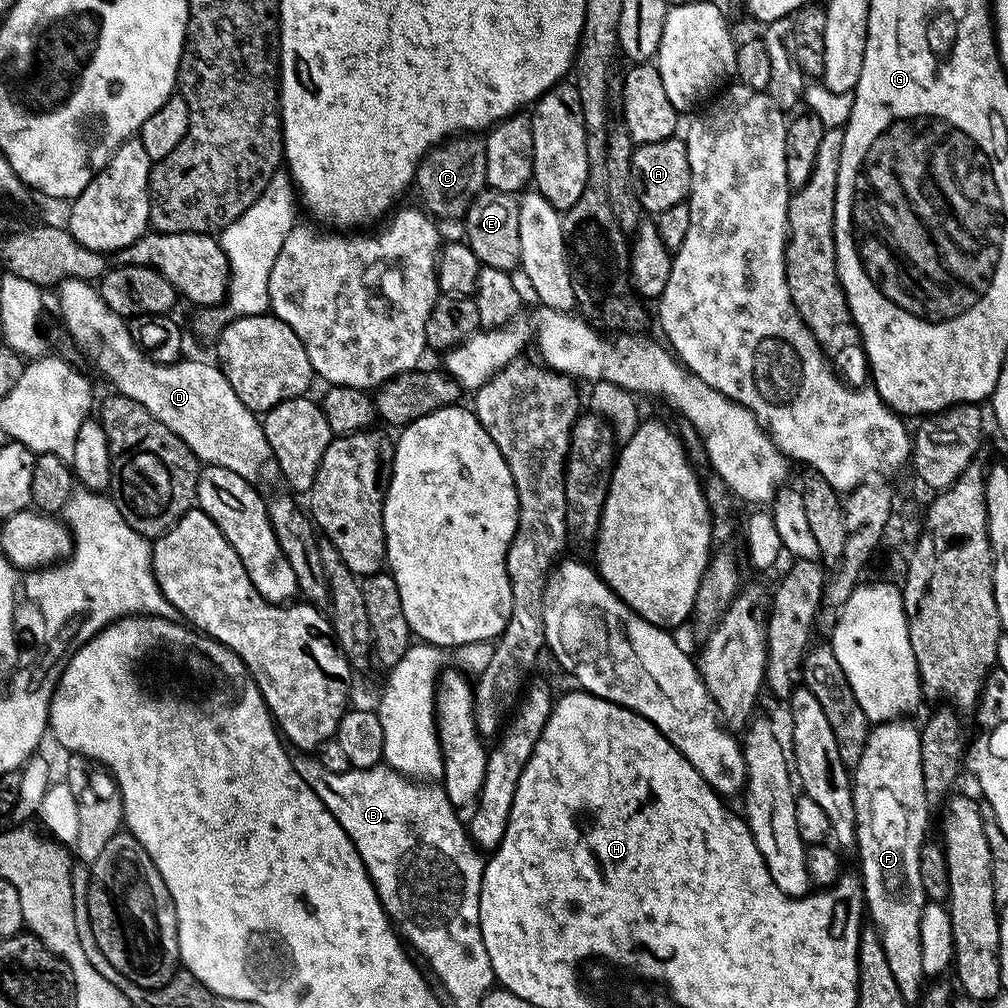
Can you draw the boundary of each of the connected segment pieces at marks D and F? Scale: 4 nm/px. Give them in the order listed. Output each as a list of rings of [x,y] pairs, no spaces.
[[[63,280],[58,285],[60,292],[60,316],[64,319],[64,328],[72,335],[72,340],[96,363],[96,368],[113,384],[115,391],[121,396],[138,402],[162,426],[174,430],[182,442],[200,461],[201,465],[222,466],[226,470],[234,470],[242,478],[255,485],[263,485],[280,476],[280,467],[272,456],[270,442],[266,442],[266,434],[261,417],[244,405],[242,398],[234,394],[234,386],[226,378],[226,374],[215,363],[207,364],[204,360],[187,360],[181,358],[174,364],[159,364],[144,355],[144,351],[136,347],[134,338],[130,338],[128,320],[114,314],[106,302],[102,302],[99,287],[86,280]]]
[[[889,722],[887,724],[877,724],[869,731],[868,741],[862,750],[862,758],[858,758],[854,771],[851,773],[852,778],[852,801],[856,811],[856,848],[860,852],[860,869],[858,875],[864,885],[864,902],[866,905],[866,916],[870,921],[871,927],[876,929],[882,942],[882,950],[886,950],[886,962],[890,962],[890,970],[894,974],[894,982],[898,982],[898,990],[902,990],[902,998],[908,1005],[912,1006],[919,1001],[925,987],[926,977],[922,970],[922,938],[920,937],[920,923],[926,897],[924,887],[922,886],[922,870],[920,869],[920,851],[926,843],[924,836],[928,832],[928,815],[930,809],[926,790],[922,786],[922,758],[920,757],[920,734],[917,725],[904,724],[908,722]]]

